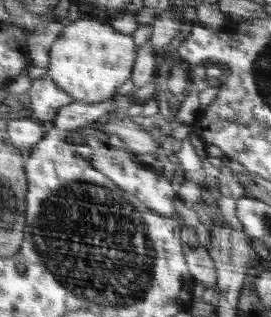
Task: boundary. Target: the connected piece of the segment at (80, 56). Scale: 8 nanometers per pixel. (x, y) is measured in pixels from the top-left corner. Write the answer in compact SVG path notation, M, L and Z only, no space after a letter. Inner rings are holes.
M81 18L65 25L53 42L48 74L61 89L68 91L74 101L97 104L111 100L115 88L131 76L135 61L135 42L129 34L121 34L110 24Z

